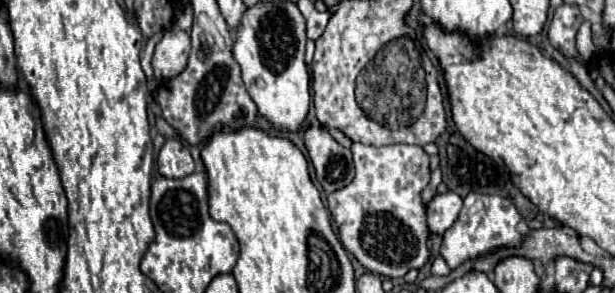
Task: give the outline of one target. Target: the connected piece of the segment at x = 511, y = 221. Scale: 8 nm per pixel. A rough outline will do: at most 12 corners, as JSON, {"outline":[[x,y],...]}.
{"outline":[[469,193],[443,233],[451,269],[517,247],[521,215],[499,195]]}

